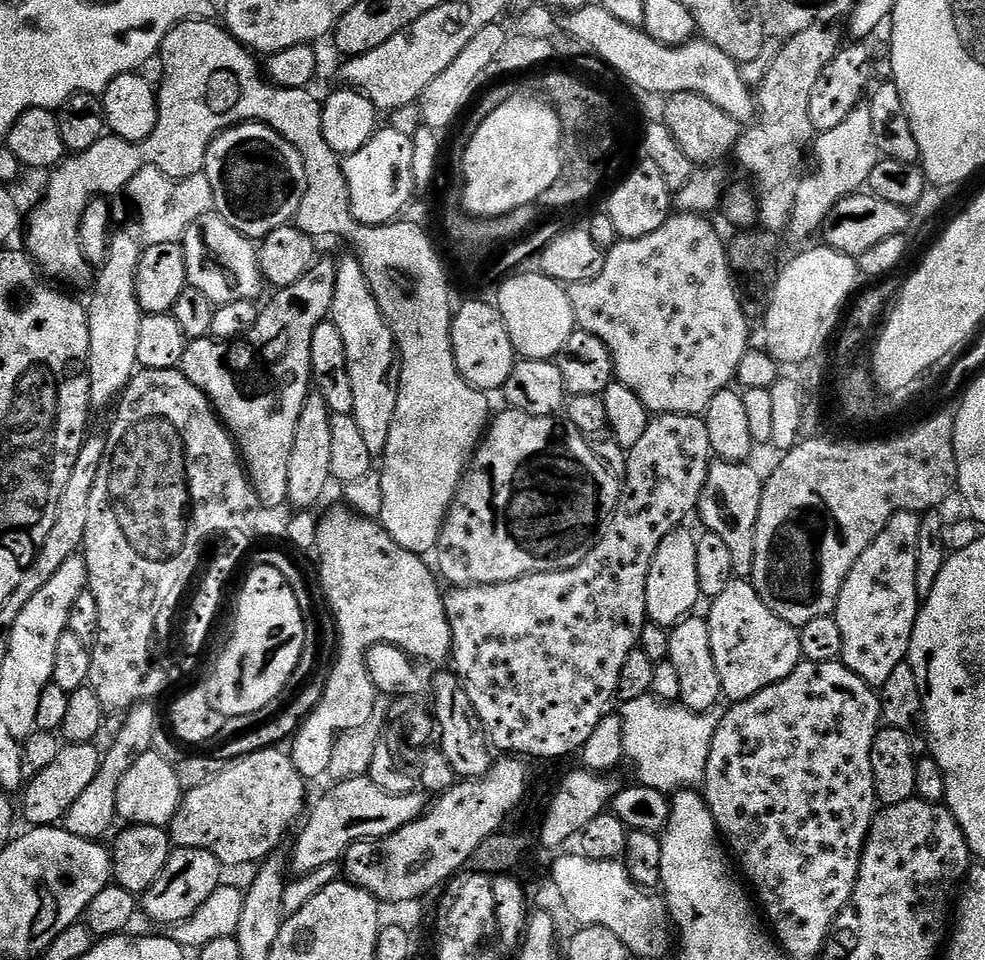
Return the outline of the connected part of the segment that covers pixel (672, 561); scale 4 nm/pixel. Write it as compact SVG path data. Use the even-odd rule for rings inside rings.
M684 526L675 528L670 534L666 534L666 538L662 538L662 546L658 546L654 562L650 562L650 578L646 578L647 619L669 630L693 615L695 608L692 607L702 600L698 586L697 533L687 532L686 529Z

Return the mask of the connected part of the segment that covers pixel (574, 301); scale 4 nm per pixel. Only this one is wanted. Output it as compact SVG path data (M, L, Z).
M691 212L669 215L667 222L658 226L658 230L654 230L654 234L646 234L642 238L633 240L617 240L613 248L607 249L602 274L598 274L598 278L594 278L590 282L569 284L566 288L570 306L574 310L577 329L586 334L594 334L594 338L602 338L602 342L610 350L615 379L630 390L634 390L634 394L638 394L638 398L642 398L642 402L652 414L669 412L670 414L698 416L704 413L710 406L710 398L714 398L714 394L718 394L735 381L738 362L742 362L742 354L746 354L750 347L750 341L748 341L750 321L744 315L740 305L741 293L738 291L738 284L734 279L734 264L728 258L725 237L720 237L716 233L715 226L708 220L711 219Z

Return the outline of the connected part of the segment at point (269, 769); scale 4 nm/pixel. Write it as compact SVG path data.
M279 747L264 748L231 761L206 786L184 792L178 810L170 825L172 843L176 848L197 848L214 854L221 865L236 868L239 864L259 865L281 847L288 827L300 816L304 808L304 787L306 781L298 774L291 755L280 752Z

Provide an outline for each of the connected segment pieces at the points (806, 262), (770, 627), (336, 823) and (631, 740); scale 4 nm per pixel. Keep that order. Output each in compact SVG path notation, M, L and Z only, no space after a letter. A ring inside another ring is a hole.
M827 246L808 248L781 267L768 311L762 317L764 332L768 335L762 344L777 364L797 366L806 361L814 347L827 345L831 336L833 339L857 291L856 280L860 279L857 257Z
M733 578L722 594L711 597L710 604L712 609L706 613L710 650L714 650L722 693L729 701L754 698L758 690L782 682L802 663L799 631L778 618L747 579Z
M369 777L337 781L332 788L315 804L306 824L303 826L296 844L290 851L290 868L295 875L308 875L319 872L328 865L343 859L350 845L364 840L378 840L402 830L426 811L426 800L419 791L395 796L386 793Z
M651 694L623 701L619 707L624 759L629 765L632 763L636 767L635 783L650 786L650 790L669 794L692 790L703 785L706 762L710 758L710 742L714 742L714 734L724 717L725 709L723 707L711 708L709 712L692 712L679 703L665 703Z

